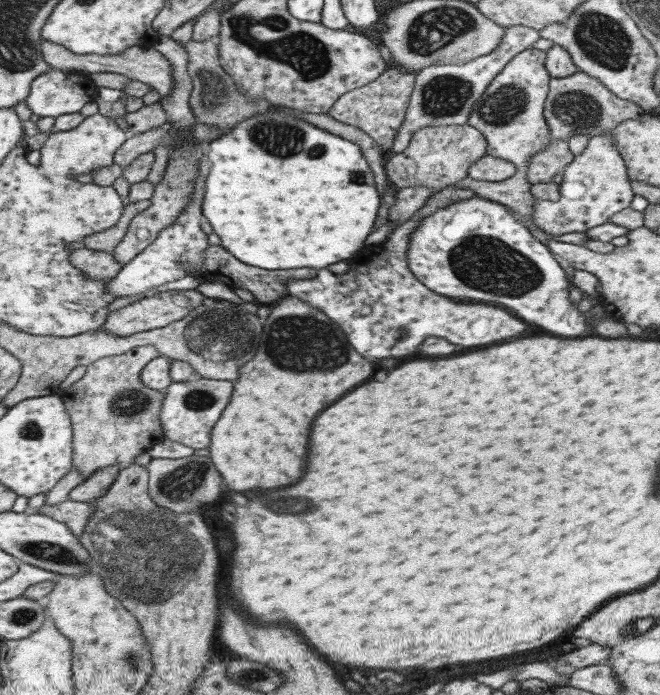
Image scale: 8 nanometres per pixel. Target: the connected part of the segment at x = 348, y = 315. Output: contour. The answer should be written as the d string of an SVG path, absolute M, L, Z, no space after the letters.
M447 186L437 191L431 199L418 208L413 215L392 230L381 244L363 248L357 252L357 272L355 266L349 264L347 272L335 278L335 274L327 270L319 270L313 280L293 280L287 286L287 292L307 306L323 312L331 322L335 322L343 334L347 336L353 350L361 356L369 354L371 358L397 358L411 354L417 344L427 336L445 338L455 346L489 346L495 342L505 342L515 338L527 330L527 326L509 316L505 310L487 306L485 303L452 300L439 295L415 279L415 275L407 266L407 242L421 218L433 214L435 210L445 208L463 198L471 198L474 194L467 188Z

